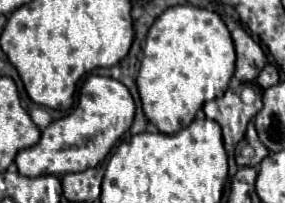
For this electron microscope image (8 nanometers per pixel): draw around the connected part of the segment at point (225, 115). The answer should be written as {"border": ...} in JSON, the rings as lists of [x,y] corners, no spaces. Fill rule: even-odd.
{"border":[[[228,89],[220,98],[207,102],[203,111],[206,118],[218,121],[222,127],[224,143],[228,147],[234,147],[244,139],[248,121],[260,111],[262,99],[258,97],[254,105],[242,103],[240,95],[234,89]]]}

